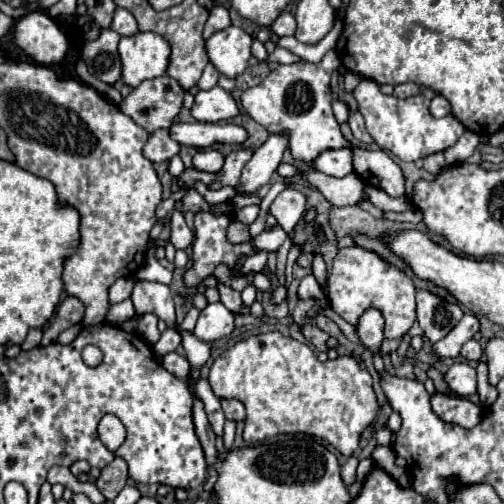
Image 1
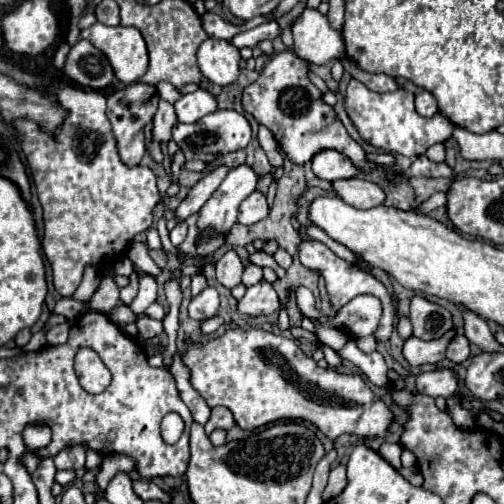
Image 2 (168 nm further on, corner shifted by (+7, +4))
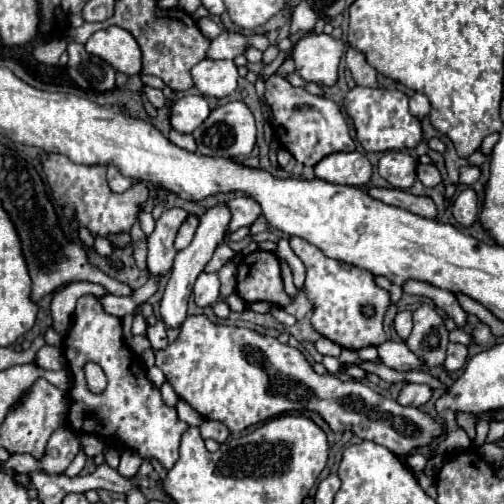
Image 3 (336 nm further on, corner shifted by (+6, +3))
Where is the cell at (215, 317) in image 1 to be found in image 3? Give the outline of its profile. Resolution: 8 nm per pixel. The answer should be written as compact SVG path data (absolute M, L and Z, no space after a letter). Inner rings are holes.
M200 274L194 284L194 300L196 306L212 306L220 298L220 280L216 274Z

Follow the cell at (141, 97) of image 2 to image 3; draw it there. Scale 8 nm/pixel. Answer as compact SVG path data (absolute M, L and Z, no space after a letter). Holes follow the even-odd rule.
M110 164L108 166L108 182L110 182L110 188L114 190L114 192L126 192L130 186L132 186L132 178L128 178L128 176L124 176L120 170L118 170L118 166L114 166L114 164Z

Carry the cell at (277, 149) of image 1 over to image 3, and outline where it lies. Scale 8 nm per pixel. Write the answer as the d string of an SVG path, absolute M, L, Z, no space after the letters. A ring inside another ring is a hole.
M226 200L218 202L216 206L208 208L202 216L200 216L200 224L198 224L198 230L194 234L194 240L190 242L190 246L186 246L184 250L180 250L176 254L176 260L174 260L174 268L172 268L172 276L166 284L166 290L164 290L164 298L162 298L162 304L160 304L160 314L162 314L162 320L168 328L176 328L184 322L186 318L186 308L188 308L188 298L192 294L192 286L196 282L196 278L200 276L200 272L204 270L204 266L210 262L214 250L224 244L224 238L228 234L228 224L230 224L230 218L232 218L232 212L230 212L230 206Z

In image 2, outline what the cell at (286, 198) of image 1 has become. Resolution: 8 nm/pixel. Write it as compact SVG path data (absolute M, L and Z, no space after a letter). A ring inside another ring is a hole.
M255 191L247 199L243 199L243 203L239 207L239 223L253 225L253 223L265 219L267 213L269 213L269 209L267 209L265 195L261 191Z

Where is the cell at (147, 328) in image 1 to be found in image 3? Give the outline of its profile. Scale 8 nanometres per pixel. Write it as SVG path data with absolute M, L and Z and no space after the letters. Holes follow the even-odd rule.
M178 400L178 404L176 404L176 410L178 410L178 418L180 420L184 420L184 422L188 422L190 426L200 426L202 424L202 416L186 402L186 400Z

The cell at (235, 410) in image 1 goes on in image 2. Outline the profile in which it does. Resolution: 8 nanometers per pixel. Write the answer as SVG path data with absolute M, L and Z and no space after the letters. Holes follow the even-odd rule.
M215 407L215 409L211 409L211 417L209 417L209 421L205 423L205 433L211 435L215 429L229 431L233 425L235 425L235 421L233 421L231 411L225 409L225 407Z

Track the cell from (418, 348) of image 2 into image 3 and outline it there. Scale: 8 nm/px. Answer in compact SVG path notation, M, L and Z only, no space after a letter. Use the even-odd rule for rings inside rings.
M384 342L378 346L378 356L382 364L394 368L394 370L416 370L424 364L422 358L418 358L404 342Z

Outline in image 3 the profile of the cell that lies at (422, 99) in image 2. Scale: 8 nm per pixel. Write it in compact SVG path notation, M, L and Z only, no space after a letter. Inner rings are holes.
M414 94L410 98L410 112L420 120L426 118L430 114L430 100L424 94Z

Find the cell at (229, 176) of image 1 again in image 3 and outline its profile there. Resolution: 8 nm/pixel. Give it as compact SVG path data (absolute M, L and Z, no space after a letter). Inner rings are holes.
M166 208L156 222L154 232L148 236L148 270L150 274L164 276L174 262L174 238L182 222L190 216L184 208Z

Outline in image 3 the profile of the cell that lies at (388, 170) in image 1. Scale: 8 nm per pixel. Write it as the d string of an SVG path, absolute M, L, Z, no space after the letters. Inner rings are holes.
M280 40L278 48L286 52L286 58L282 66L266 78L266 92L264 92L264 104L272 110L270 126L274 130L274 138L278 140L278 146L284 150L290 150L292 156L302 162L304 166L318 164L324 156L332 152L354 152L356 144L350 138L348 124L340 112L340 108L328 100L312 96L306 88L296 88L288 82L288 76L294 74L294 60L292 60L292 40Z

